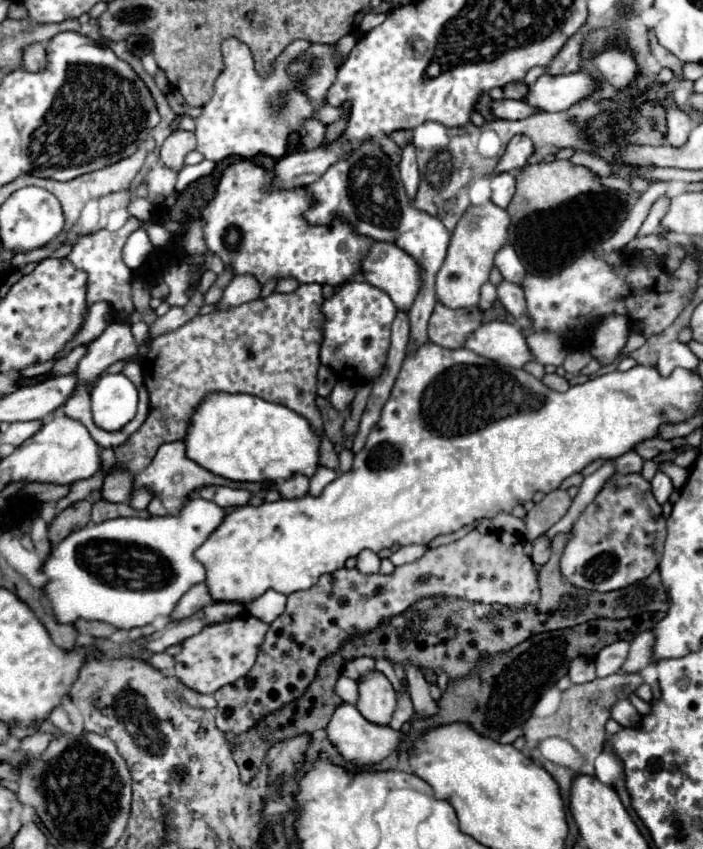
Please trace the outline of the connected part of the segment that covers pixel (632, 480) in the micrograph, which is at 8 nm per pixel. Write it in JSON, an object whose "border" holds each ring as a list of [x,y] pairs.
{"border":[[[613,474],[605,482],[603,490],[597,494],[595,502],[591,502],[591,506],[587,506],[587,510],[579,516],[571,532],[573,538],[567,542],[565,552],[561,556],[561,574],[573,586],[597,592],[609,592],[647,578],[659,566],[665,542],[665,518],[661,514],[661,506],[651,494],[651,484],[641,474],[627,474],[627,476]]]}

